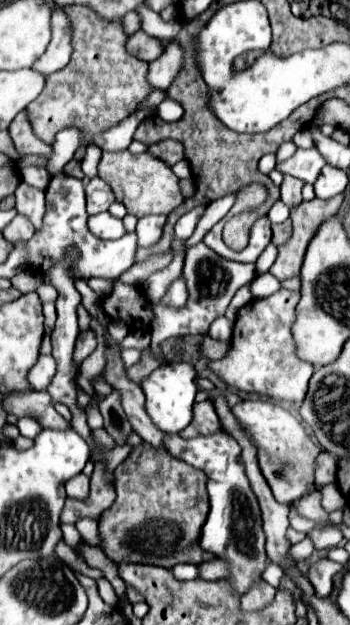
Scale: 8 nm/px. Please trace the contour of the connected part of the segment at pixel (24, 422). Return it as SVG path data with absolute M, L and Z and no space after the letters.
M20 417L18 423L16 423L16 427L20 429L20 433L22 433L24 437L30 437L30 439L34 439L34 437L42 431L42 425L36 423L36 421L30 419L30 417Z

